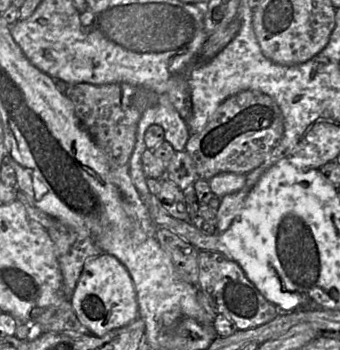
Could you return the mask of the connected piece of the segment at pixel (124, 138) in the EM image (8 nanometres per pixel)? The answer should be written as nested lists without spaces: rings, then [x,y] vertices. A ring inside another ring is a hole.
[[[188,70],[176,74],[164,83],[153,88],[135,86],[128,83],[94,85],[77,83],[69,85],[65,95],[72,101],[74,111],[98,148],[106,156],[110,168],[118,168],[129,163],[135,147],[136,132],[143,112],[157,103],[158,96],[167,94],[180,116],[188,121],[192,116],[191,89],[188,83]]]

